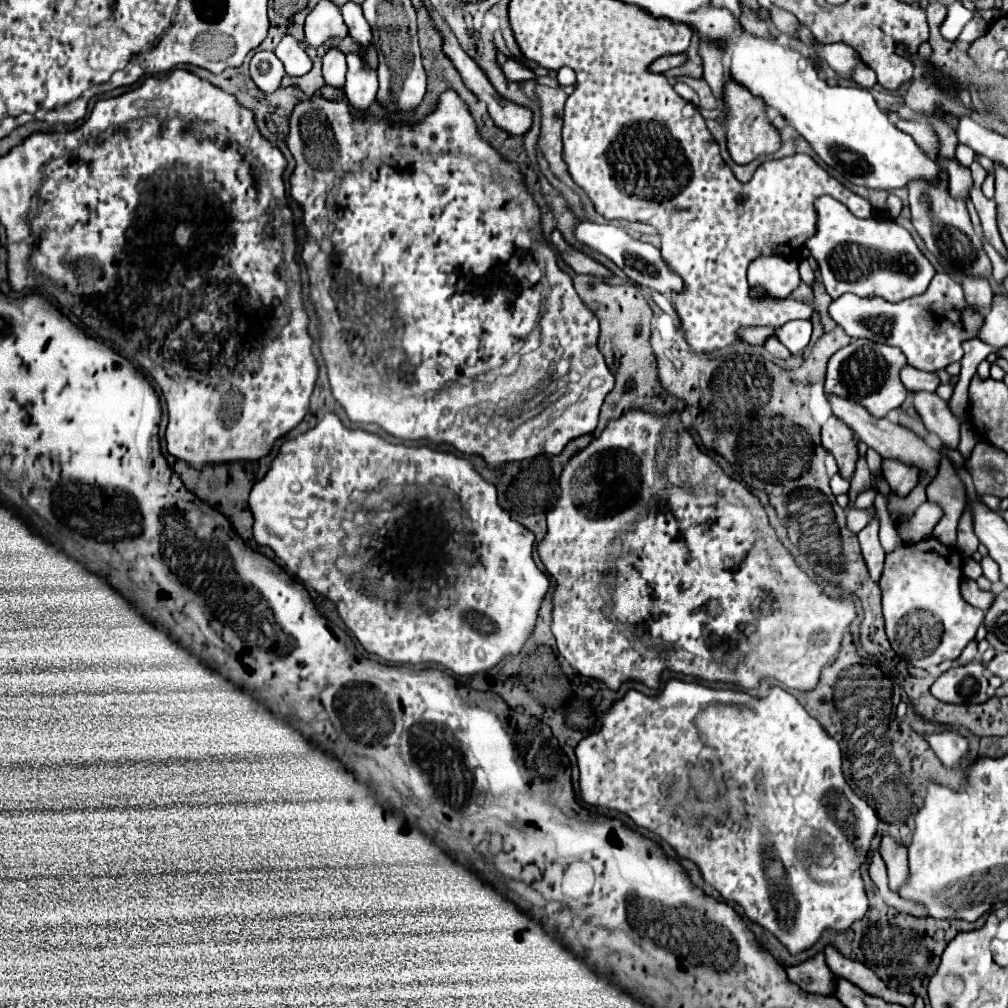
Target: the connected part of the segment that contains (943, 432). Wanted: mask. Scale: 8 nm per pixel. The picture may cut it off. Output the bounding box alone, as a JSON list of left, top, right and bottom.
[914,392,960,448]

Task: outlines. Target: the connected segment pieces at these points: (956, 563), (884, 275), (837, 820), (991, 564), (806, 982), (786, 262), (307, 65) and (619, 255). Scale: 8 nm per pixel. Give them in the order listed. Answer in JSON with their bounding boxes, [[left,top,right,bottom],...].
[[880,538,984,668],[804,196,936,302],[576,680,878,954],[980,556,998,582],[786,954,834,996],[748,256,798,298],[274,36,312,76],[576,222,686,294]]

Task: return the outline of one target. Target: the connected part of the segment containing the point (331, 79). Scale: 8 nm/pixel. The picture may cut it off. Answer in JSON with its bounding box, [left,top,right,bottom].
[322,48,346,88]

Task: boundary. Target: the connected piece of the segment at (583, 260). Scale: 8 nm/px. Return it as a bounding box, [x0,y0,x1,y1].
[552,230,612,278]

